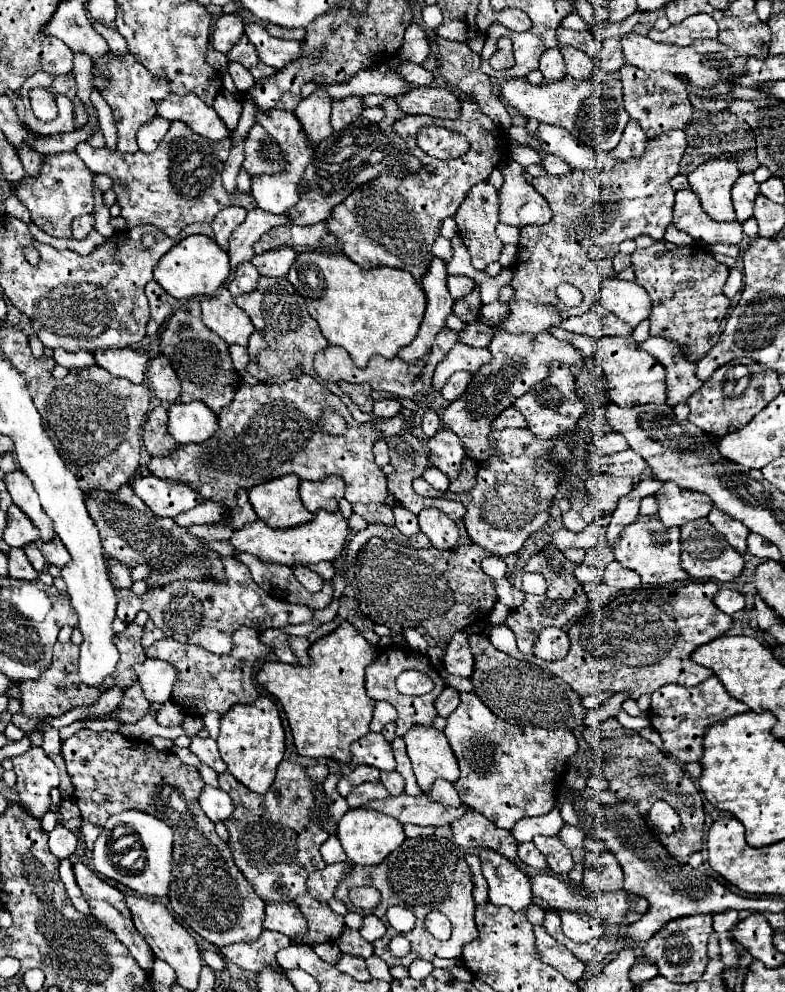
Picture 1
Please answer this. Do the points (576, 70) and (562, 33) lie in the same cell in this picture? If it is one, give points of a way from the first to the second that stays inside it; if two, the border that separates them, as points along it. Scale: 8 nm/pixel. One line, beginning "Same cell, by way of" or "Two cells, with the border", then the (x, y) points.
Two cells, with the border (560, 46), (571, 46), (575, 49), (580, 49), (581, 51), (583, 51)

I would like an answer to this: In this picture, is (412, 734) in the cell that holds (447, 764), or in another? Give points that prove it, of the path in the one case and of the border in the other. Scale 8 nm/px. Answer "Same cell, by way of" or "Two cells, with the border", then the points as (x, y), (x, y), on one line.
Same cell, by way of (433, 749)

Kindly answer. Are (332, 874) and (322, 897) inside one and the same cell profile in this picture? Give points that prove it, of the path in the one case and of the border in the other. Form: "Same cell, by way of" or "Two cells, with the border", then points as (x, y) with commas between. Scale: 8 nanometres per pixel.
Same cell, by way of (327, 892)

